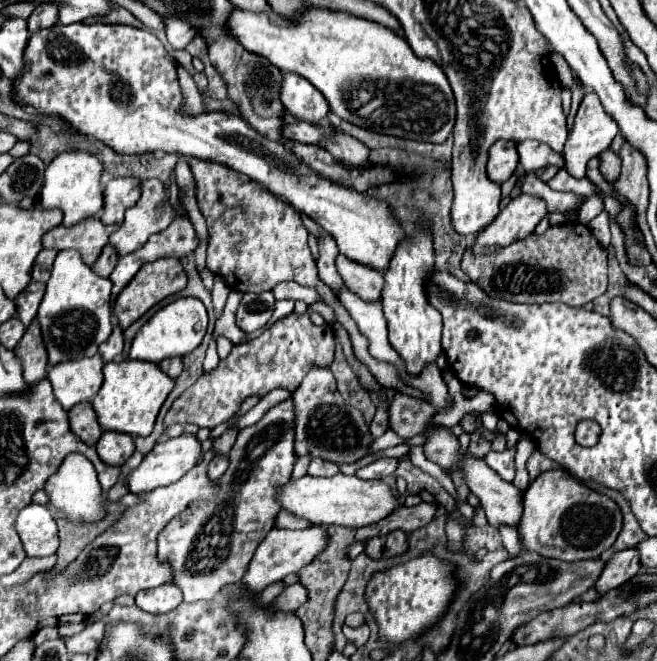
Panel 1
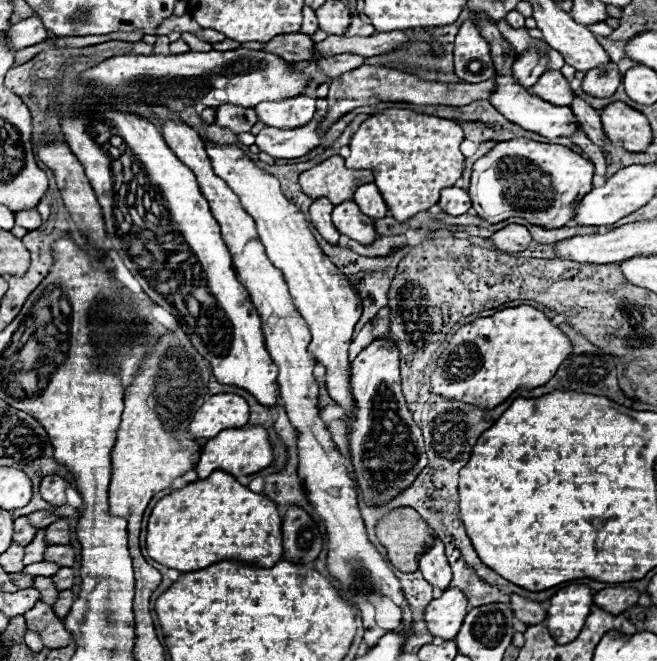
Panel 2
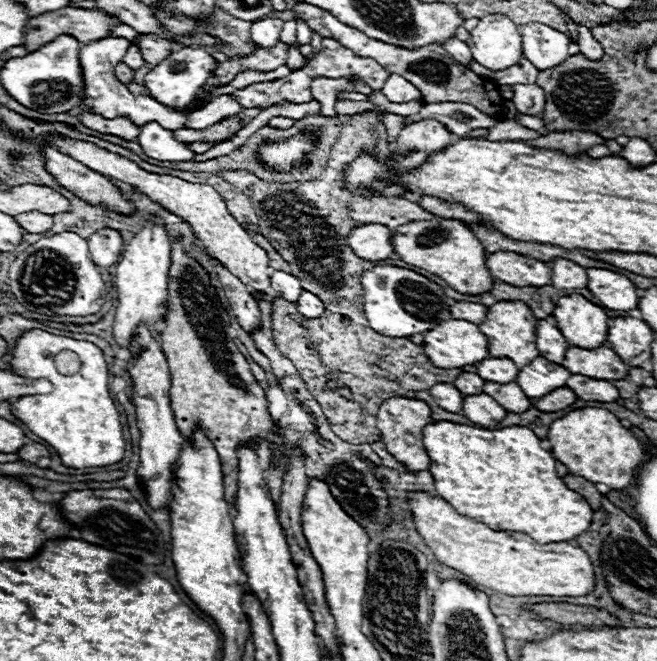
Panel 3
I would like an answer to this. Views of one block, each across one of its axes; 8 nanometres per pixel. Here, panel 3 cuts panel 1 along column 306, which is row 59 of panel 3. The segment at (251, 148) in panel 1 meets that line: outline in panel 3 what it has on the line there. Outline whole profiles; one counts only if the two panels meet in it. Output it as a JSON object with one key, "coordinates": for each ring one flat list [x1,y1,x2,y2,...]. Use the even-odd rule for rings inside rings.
{"coordinates":[[182,48,182,50,172,52,172,56,162,60,158,66,154,66,146,74,146,84,144,86,150,90,150,96,156,98,160,104,174,106,174,108,184,108,192,100,196,100,198,90,202,90,206,86,208,78,214,72,214,66,218,66,218,62,206,50,202,50,202,48]]}

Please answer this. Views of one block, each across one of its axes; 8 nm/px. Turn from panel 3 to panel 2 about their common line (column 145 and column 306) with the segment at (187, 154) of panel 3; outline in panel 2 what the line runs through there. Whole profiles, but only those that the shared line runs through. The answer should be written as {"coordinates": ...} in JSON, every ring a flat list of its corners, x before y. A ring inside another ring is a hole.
{"coordinates":[[318,118,308,122,302,128,280,130,280,128,264,128,256,136,256,146,270,154,272,158,298,158,308,150,320,144,320,136,326,130,318,128]]}

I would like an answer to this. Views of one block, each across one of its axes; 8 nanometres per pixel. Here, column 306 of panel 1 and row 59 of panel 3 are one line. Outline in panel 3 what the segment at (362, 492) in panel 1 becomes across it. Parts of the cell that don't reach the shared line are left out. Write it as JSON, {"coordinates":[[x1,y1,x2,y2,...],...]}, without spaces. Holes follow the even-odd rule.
{"coordinates":[[490,14,478,22,466,42,474,60,490,70,504,70,522,58,518,26,504,14]]}

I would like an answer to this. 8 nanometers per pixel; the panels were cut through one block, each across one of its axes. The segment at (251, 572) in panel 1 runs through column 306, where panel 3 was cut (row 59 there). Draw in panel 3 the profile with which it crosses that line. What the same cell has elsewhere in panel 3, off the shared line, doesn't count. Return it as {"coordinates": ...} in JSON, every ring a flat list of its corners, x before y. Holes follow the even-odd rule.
{"coordinates":[[538,22,522,24,520,26,520,36,522,36,524,56,538,70,554,68,568,58,570,38,564,36,562,32,546,26,546,24,538,24]]}

